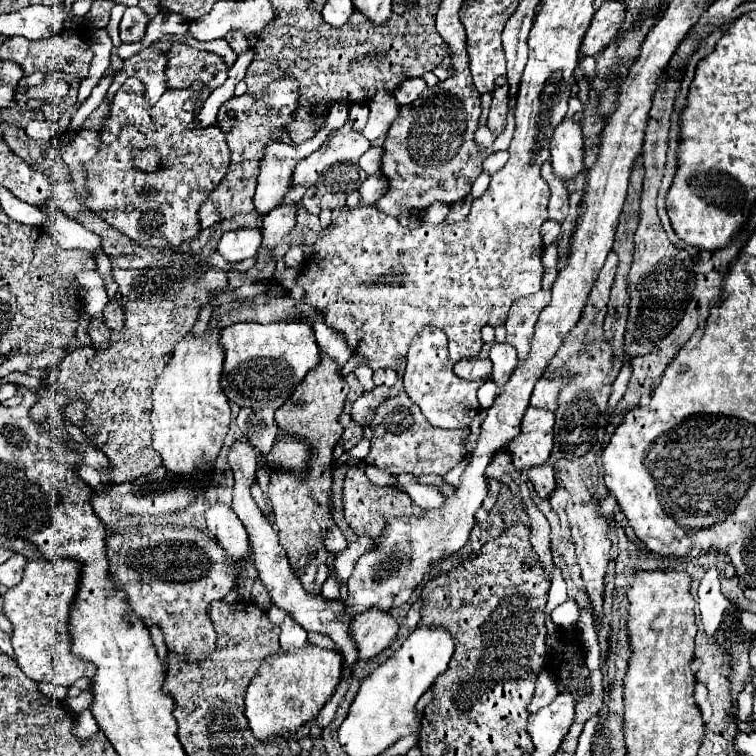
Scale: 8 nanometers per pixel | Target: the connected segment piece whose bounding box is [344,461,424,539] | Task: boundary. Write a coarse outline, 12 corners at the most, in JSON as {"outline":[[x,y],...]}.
{"outline":[[348,469],[344,517],[376,539],[390,517],[422,515],[408,493]]}

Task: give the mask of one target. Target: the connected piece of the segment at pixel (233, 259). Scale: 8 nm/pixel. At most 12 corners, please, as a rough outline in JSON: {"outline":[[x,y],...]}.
{"outline":[[260,229],[226,231],[218,253],[228,263],[254,257]]}

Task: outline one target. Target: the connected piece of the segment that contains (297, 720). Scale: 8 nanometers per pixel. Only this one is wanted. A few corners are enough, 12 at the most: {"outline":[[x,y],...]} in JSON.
{"outline":[[310,643],[266,657],[244,715],[260,741],[312,721],[342,653]]}

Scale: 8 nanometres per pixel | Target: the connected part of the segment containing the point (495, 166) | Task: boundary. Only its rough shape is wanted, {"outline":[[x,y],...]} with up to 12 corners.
{"outline":[[496,151],[486,159],[484,171],[492,175],[506,161],[508,151]]}

